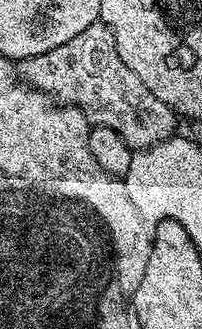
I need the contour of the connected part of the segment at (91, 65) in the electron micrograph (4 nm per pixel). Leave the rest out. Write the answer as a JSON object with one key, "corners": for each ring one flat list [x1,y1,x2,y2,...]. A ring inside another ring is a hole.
{"corners":[[101,22,90,24,88,28,81,30,81,34,77,34,77,38,69,38,65,46,57,46,57,50,30,56,18,65,17,72,32,88,45,93,52,100,82,110,88,124,109,126,109,130,117,130,117,134,121,134,121,138,125,138,125,142,133,150,152,148,176,135,177,114,165,102,161,102,161,98,149,94,149,90,145,90,145,82,141,82,141,78,137,78,137,74,133,74,133,70,129,70,125,62,121,62,117,46,113,42,113,32]]}

